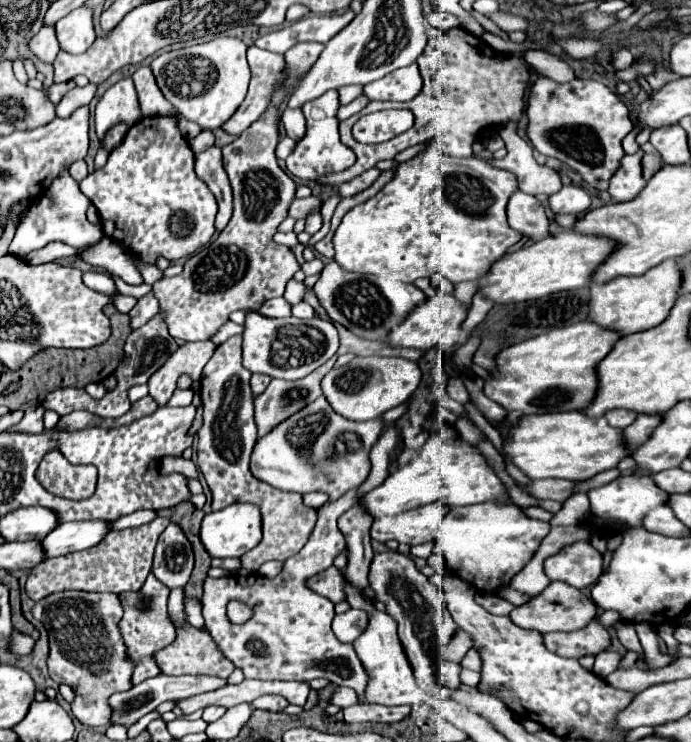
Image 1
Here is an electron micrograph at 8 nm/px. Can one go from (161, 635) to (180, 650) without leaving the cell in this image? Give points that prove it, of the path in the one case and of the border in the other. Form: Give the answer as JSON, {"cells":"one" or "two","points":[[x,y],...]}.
{"cells":"two","points":[[162,674],[161,668],[157,665],[157,660],[154,656],[157,654],[157,651],[173,644],[177,636],[176,625]]}

